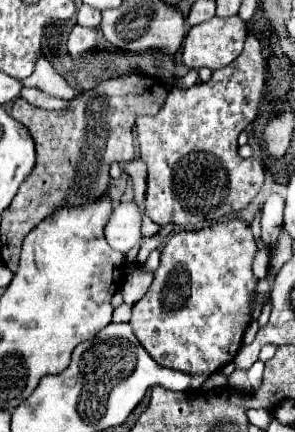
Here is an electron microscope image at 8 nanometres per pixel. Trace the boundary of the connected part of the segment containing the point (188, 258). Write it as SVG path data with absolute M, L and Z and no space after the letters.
M237 218L195 232L179 232L169 238L161 252L161 264L155 270L153 284L133 306L129 320L137 340L157 364L187 374L213 374L227 366L227 362L233 362L251 322L251 294L257 282L251 274L255 250L251 228Z

